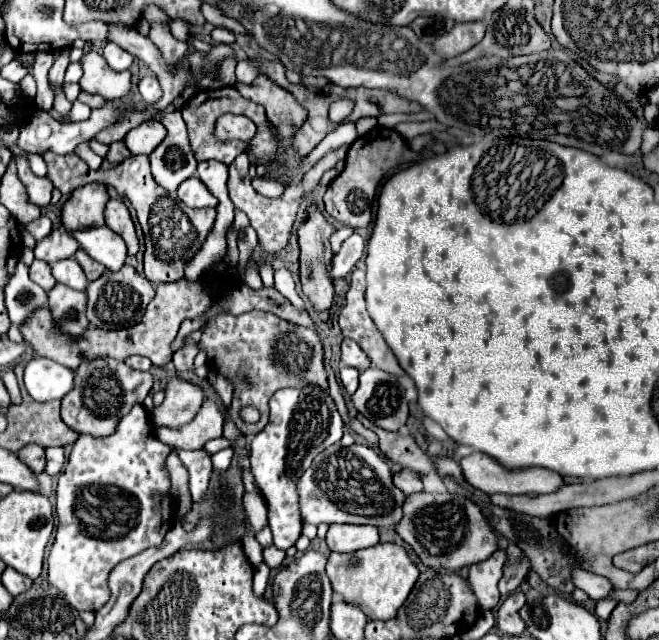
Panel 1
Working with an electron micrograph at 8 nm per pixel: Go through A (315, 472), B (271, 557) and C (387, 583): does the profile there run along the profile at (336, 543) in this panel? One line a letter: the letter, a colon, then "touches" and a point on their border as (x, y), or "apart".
A: touches (355, 524)
B: apart
C: touches (354, 550)

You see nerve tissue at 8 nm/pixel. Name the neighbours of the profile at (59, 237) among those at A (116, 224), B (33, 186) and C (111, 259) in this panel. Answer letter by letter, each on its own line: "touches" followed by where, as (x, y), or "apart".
A: apart
B: apart
C: touches (75, 240)

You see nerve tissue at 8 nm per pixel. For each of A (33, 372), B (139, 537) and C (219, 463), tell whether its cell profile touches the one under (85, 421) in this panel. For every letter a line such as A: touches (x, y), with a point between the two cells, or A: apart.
A: touches (71, 387)
B: touches (115, 427)
C: apart

